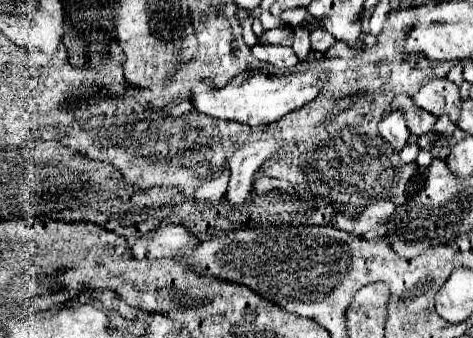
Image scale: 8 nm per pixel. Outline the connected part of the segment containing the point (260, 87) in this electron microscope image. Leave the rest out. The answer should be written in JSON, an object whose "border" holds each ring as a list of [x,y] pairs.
{"border":[[[308,62],[302,72],[294,72],[288,76],[272,76],[272,74],[262,74],[262,72],[244,72],[236,76],[228,86],[224,88],[208,88],[200,84],[194,90],[192,102],[198,112],[208,114],[212,118],[220,120],[234,120],[240,124],[248,126],[260,126],[260,124],[270,124],[280,120],[292,110],[302,108],[304,104],[312,102],[326,80],[326,74],[316,68],[316,62]]]}

